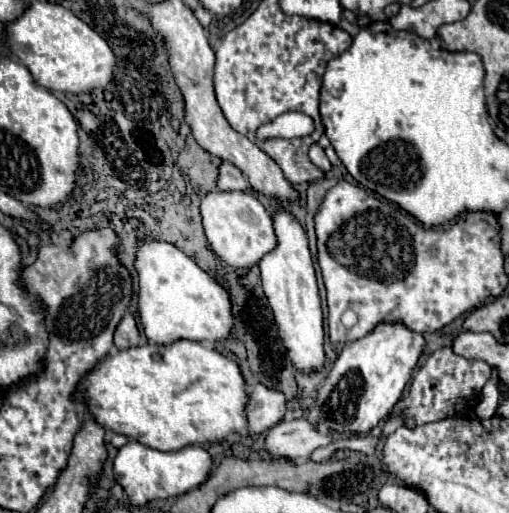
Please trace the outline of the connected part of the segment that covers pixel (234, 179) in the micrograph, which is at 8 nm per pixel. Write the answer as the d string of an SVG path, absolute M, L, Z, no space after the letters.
M223 161L219 167L219 185L217 187L221 191L245 191L247 179L235 165Z

